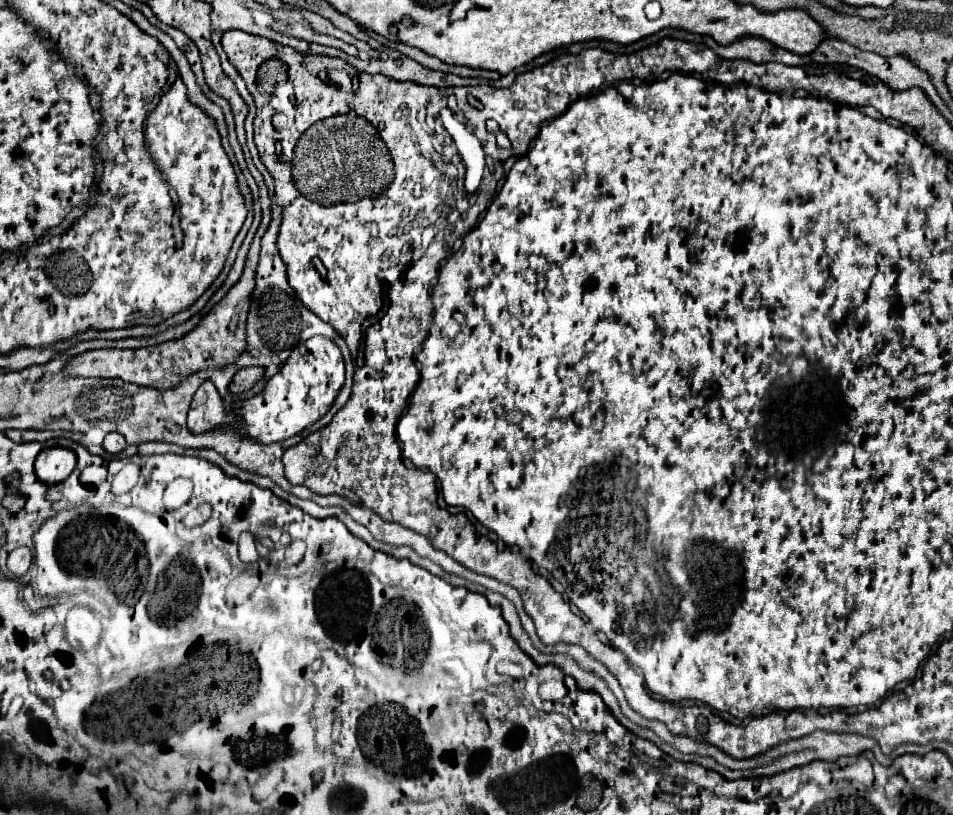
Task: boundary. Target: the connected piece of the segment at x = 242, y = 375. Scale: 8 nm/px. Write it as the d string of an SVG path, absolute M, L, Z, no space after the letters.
M253 366L253 368L241 368L233 376L233 380L229 384L229 394L235 396L235 392L247 392L247 390L251 390L259 380L263 380L263 374L265 374L265 370L261 370L257 366Z

